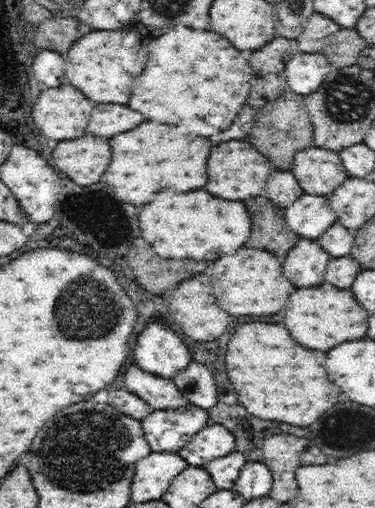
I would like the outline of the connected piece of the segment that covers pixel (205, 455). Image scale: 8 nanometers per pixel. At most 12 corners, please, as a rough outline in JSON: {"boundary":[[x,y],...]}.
{"boundary":[[208,424],[177,453],[192,466],[234,450],[234,434]]}

